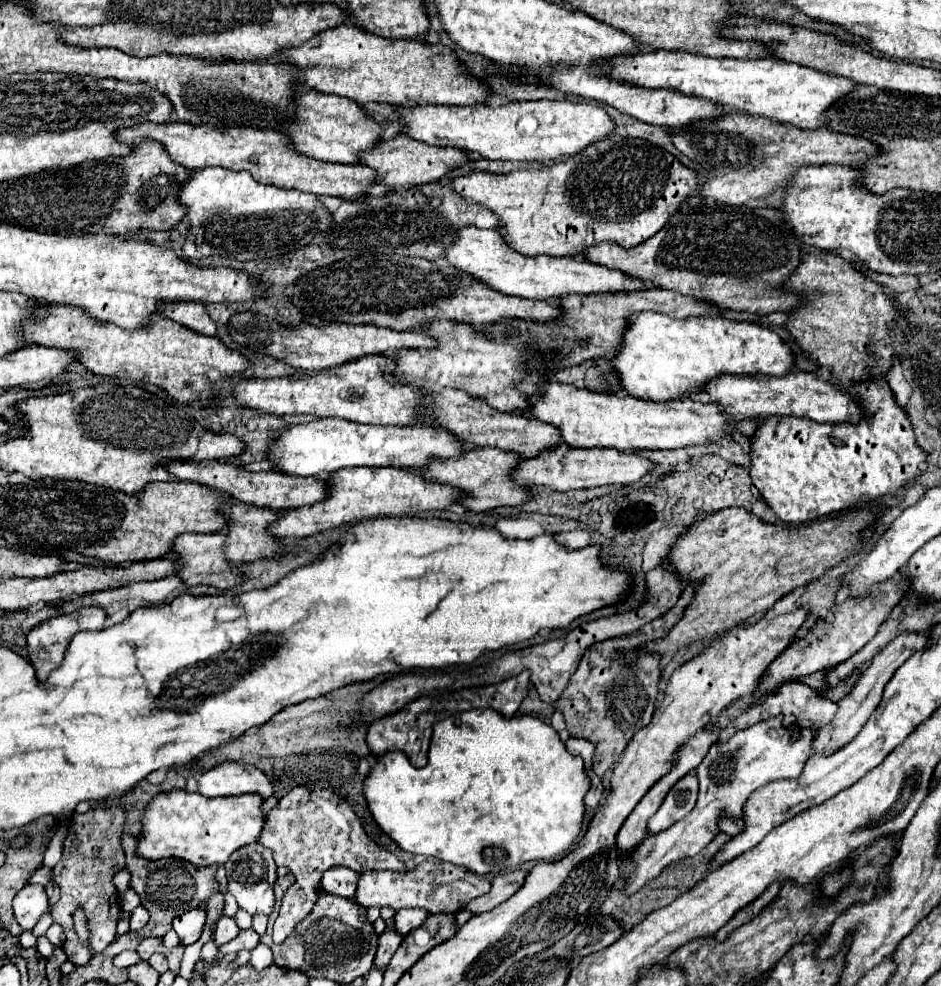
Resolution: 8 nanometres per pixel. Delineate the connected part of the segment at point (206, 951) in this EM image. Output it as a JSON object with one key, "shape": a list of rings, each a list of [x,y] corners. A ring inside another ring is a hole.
{"shape":[[[207,941],[205,945],[203,945],[203,949],[201,949],[201,957],[199,957],[199,961],[203,963],[203,965],[207,965],[207,963],[211,963],[213,959],[215,959],[215,955],[217,955],[217,951],[219,951],[219,947],[211,941]]]}

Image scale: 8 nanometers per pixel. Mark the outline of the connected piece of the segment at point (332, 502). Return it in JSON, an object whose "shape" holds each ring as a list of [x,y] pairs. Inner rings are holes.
{"shape":[[[347,467],[329,473],[327,477],[327,497],[323,501],[317,501],[309,507],[297,507],[297,509],[287,509],[277,513],[277,521],[271,523],[269,533],[275,535],[277,539],[285,537],[309,537],[327,529],[337,529],[347,523],[357,523],[363,519],[375,519],[375,517],[405,517],[405,515],[417,515],[423,511],[433,511],[433,509],[445,509],[455,501],[453,491],[449,487],[441,487],[441,483],[421,483],[417,479],[415,471],[407,469],[395,469],[395,467]]]}

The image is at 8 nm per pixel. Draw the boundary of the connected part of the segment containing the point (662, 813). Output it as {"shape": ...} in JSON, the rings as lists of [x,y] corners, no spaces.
{"shape":[[[693,773],[685,775],[683,779],[679,779],[671,787],[671,791],[667,793],[667,797],[665,797],[663,805],[659,807],[659,811],[649,819],[649,831],[651,833],[665,831],[675,821],[683,819],[695,807],[697,791],[699,791],[697,787],[699,787],[697,775],[693,775]]]}

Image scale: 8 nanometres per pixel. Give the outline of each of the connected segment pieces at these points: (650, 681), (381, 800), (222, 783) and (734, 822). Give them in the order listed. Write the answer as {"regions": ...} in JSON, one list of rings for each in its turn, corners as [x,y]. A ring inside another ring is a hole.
{"regions":[[[[701,581],[689,583],[689,587],[685,587],[685,591],[681,593],[677,605],[665,617],[647,623],[631,635],[613,637],[591,645],[585,651],[577,671],[571,675],[567,689],[555,703],[555,707],[565,717],[567,731],[573,737],[583,737],[595,745],[593,771],[599,777],[603,777],[603,773],[615,765],[629,739],[651,721],[655,711],[655,699],[659,693],[657,683],[661,655],[649,651],[647,643],[659,641],[671,631],[671,627],[681,619],[687,605],[693,601],[693,595],[699,585]]],[[[473,709],[473,711],[465,711],[457,717],[447,717],[447,719],[437,721],[435,729],[433,729],[433,739],[429,745],[429,761],[423,769],[413,767],[405,753],[389,751],[389,753],[377,757],[375,765],[371,767],[371,771],[363,779],[363,795],[365,795],[367,807],[369,807],[375,823],[403,851],[419,853],[419,855],[427,855],[427,857],[437,857],[441,861],[449,861],[453,865],[467,867],[469,871],[473,871],[477,875],[487,875],[487,873],[495,875],[495,869],[509,871],[509,869],[515,869],[517,865],[527,863],[527,861],[539,861],[539,859],[553,861],[555,857],[563,855],[581,831],[583,797],[587,791],[589,791],[589,779],[583,771],[583,759],[567,753],[563,741],[559,739],[557,731],[551,725],[547,725],[539,717],[531,717],[531,715],[515,715],[515,717],[505,719],[501,713],[497,713],[493,709]]],[[[225,761],[199,777],[199,793],[205,797],[259,793],[267,799],[273,795],[273,785],[255,765]]],[[[721,819],[721,823],[719,823],[719,827],[721,827],[721,831],[725,831],[725,833],[729,833],[731,837],[735,837],[737,833],[741,833],[743,831],[743,821],[741,819]]]]}

